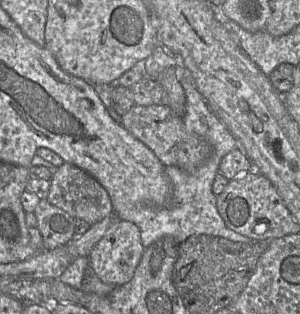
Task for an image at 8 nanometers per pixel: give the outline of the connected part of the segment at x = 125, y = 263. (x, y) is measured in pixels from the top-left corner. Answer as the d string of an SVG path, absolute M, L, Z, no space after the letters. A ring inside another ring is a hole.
M120 220L92 249L90 267L103 283L119 287L133 278L144 250L138 226Z

